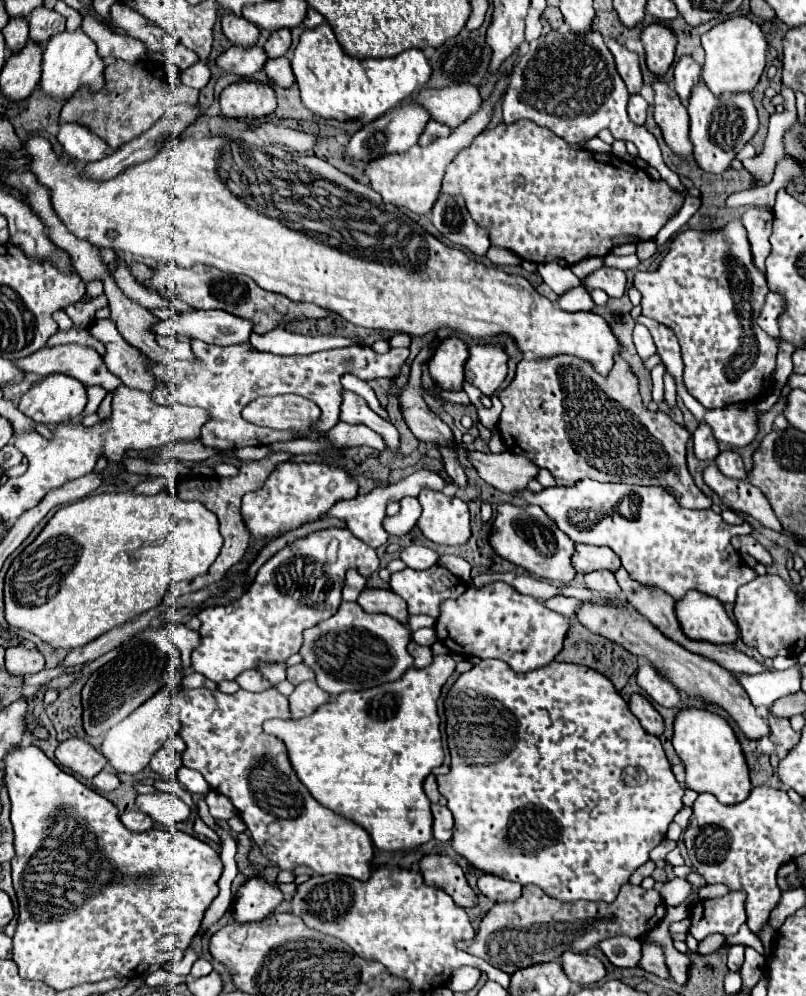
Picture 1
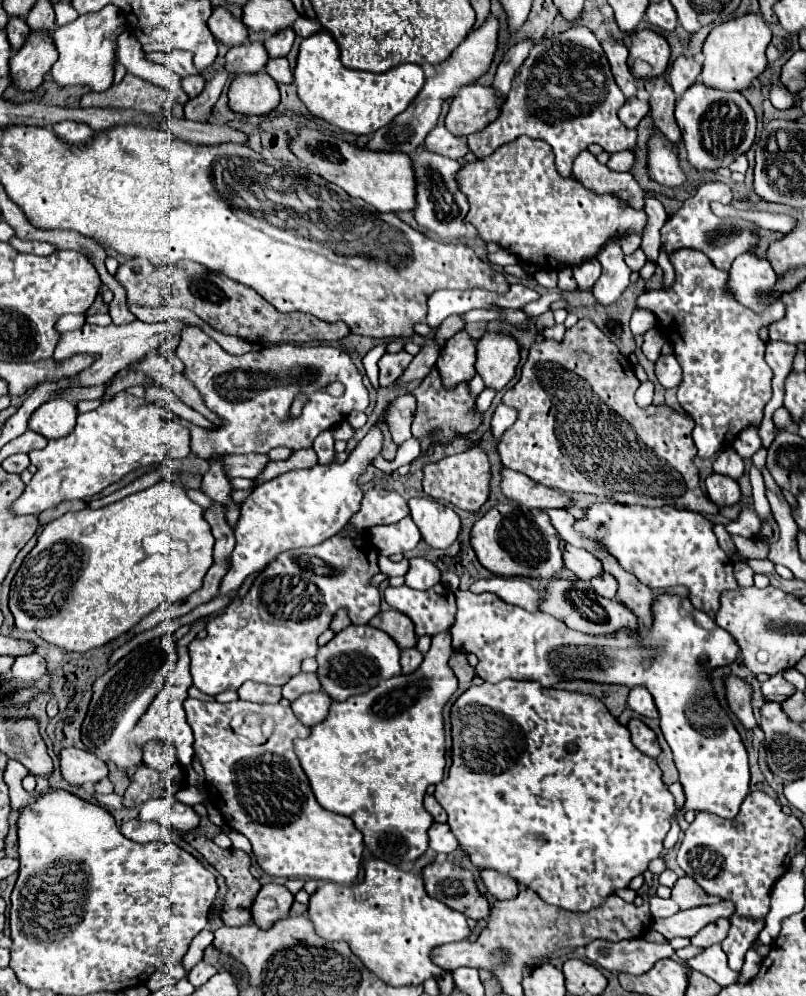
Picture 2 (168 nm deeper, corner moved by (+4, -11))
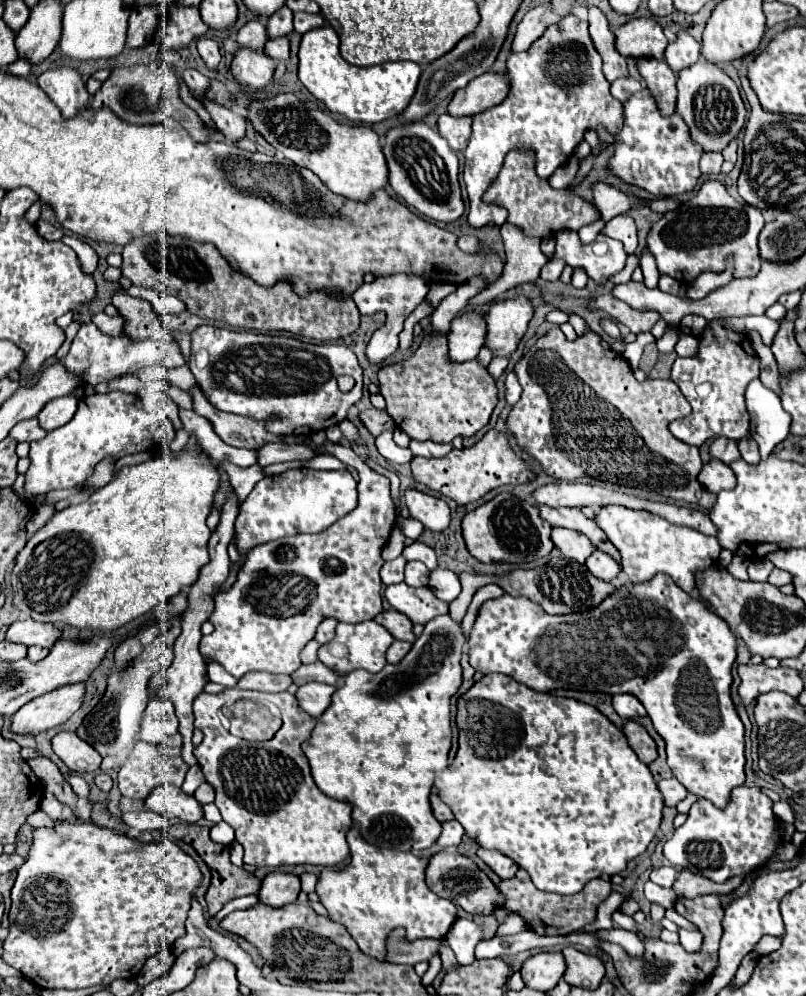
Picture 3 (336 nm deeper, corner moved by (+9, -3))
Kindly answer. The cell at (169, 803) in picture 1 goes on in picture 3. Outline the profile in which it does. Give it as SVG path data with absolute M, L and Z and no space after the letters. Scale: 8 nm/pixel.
M169 783L153 789L147 795L142 811L173 815L185 823L197 823L199 819L203 819L203 805L193 795L187 795L183 789L177 789Z

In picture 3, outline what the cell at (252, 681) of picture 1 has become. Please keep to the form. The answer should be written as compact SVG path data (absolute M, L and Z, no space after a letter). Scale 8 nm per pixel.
M247 673L239 679L239 689L255 689L267 693L281 693L293 683L289 675L275 675L275 673Z

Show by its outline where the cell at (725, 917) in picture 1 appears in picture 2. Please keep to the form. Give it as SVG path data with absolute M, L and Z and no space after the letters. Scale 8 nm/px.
M718 919L714 923L708 923L704 929L700 929L690 941L696 947L710 947L716 943L722 943L730 931L730 919Z

